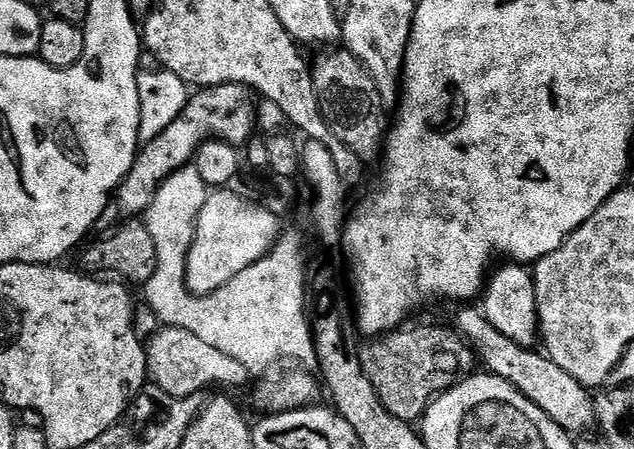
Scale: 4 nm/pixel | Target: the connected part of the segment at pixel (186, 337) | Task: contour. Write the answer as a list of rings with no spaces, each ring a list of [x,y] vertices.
[[[163,326],[146,345],[147,374],[153,383],[176,399],[193,398],[202,389],[216,383],[224,387],[242,387],[252,376],[240,361],[225,356],[188,329]]]

